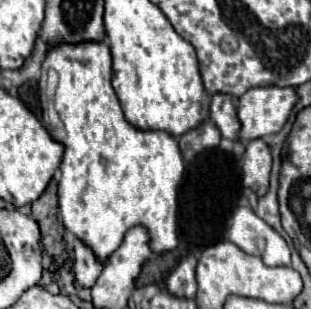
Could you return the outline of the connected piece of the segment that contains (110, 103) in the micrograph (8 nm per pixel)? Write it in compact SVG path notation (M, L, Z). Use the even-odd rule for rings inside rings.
M87 42L49 48L39 80L41 106L47 114L45 120L49 122L47 130L55 142L63 144L59 180L61 222L65 230L93 250L99 262L105 262L121 246L127 230L133 226L143 226L147 230L147 244L153 254L163 254L177 248L177 188L185 170L181 150L177 150L177 140L173 136L157 130L143 132L125 120L117 94L111 86L111 76L111 52L107 44ZM49 70L57 72L57 86L53 92L47 90Z

